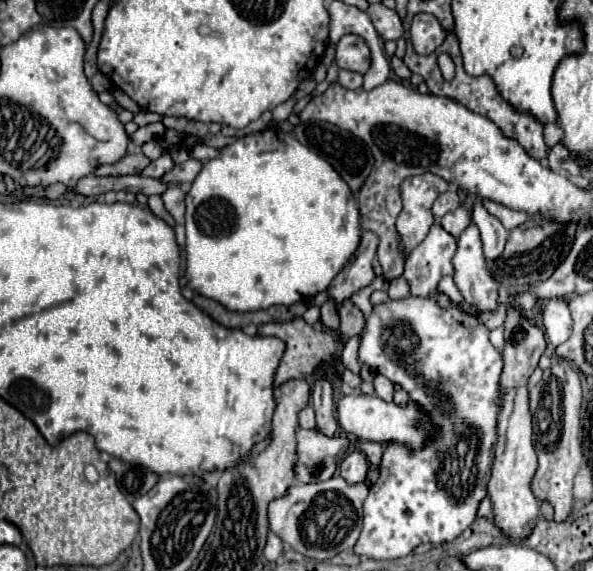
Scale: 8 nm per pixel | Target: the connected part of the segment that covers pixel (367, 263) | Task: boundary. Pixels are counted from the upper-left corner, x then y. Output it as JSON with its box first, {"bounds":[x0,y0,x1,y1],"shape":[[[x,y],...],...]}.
{"bounds":[327,232,377,308],"shape":[[[363,232],[361,234],[361,244],[355,250],[353,258],[349,260],[349,266],[345,270],[341,270],[333,282],[327,288],[329,298],[333,300],[335,308],[339,308],[353,292],[357,292],[359,288],[365,288],[373,282],[375,274],[373,274],[373,258],[377,252],[377,236],[373,232]]]}

